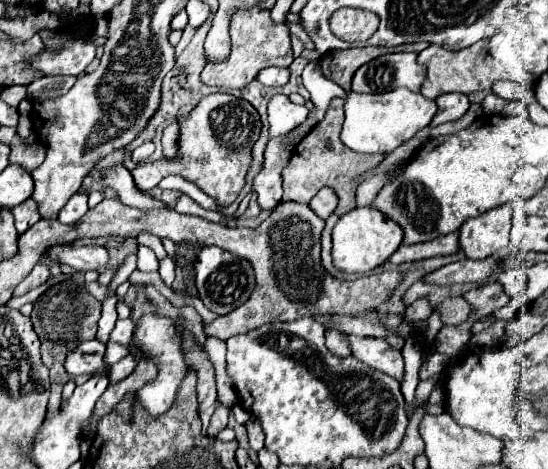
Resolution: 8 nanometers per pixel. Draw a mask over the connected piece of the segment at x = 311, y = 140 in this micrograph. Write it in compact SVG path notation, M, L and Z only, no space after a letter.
M333 98L330 102L330 108L326 112L326 118L292 150L292 158L288 162L288 166L282 170L282 188L284 188L284 196L282 202L304 202L308 204L312 200L312 196L328 186L336 192L338 196L338 208L336 214L344 216L346 212L350 212L352 208L356 208L356 182L362 174L370 172L372 168L376 168L386 154L358 154L348 150L342 142L340 142L340 130L342 130L342 122L344 122L344 98Z

